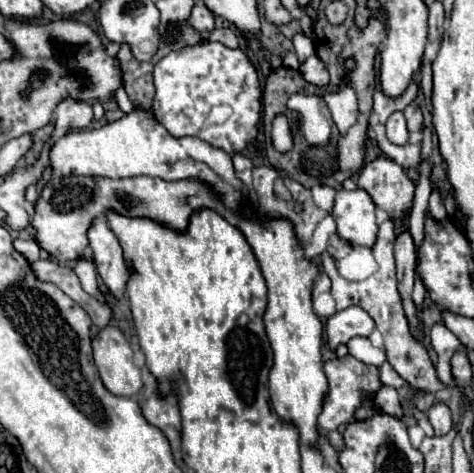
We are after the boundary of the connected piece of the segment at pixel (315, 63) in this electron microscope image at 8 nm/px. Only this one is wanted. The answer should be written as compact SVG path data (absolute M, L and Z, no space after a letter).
M312 55L310 59L306 59L306 63L300 65L300 73L304 75L304 79L308 83L318 85L318 87L326 87L330 83L330 75L328 75L324 63L316 55Z

